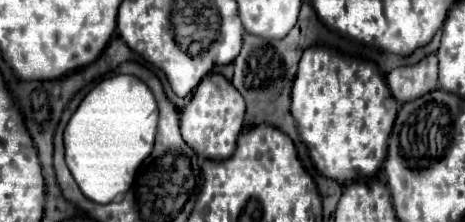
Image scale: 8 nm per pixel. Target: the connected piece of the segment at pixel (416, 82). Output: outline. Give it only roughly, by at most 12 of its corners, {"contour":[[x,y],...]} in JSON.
{"contour":[[438,57],[396,67],[386,83],[396,101],[438,87]]}

